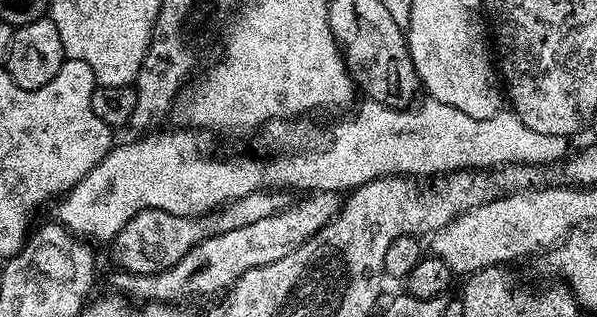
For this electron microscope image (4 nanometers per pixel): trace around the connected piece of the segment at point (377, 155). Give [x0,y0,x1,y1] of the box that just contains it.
[55,98,569,242]

